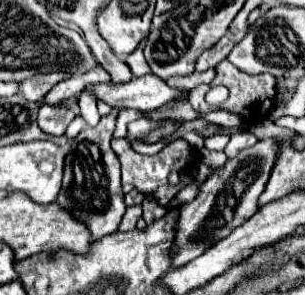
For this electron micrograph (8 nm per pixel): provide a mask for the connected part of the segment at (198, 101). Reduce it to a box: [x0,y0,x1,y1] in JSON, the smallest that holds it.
[190,86,210,116]

